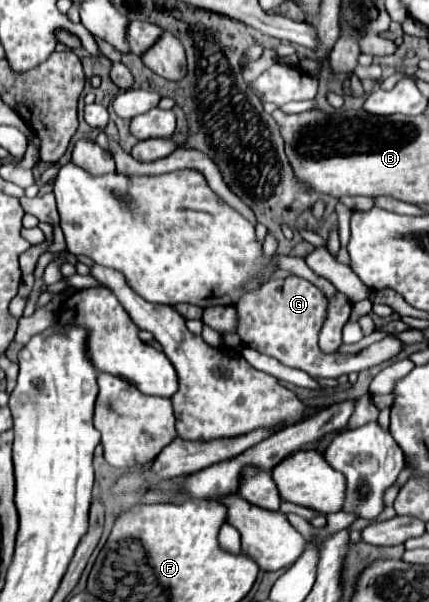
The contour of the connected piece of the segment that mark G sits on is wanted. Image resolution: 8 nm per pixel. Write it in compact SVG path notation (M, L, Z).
M300 277L268 281L258 291L244 295L236 309L240 317L238 335L246 347L252 347L264 355L272 355L284 365L302 369L314 379L336 379L352 371L360 373L368 367L392 359L402 349L402 343L398 339L386 337L380 343L374 343L368 349L354 355L320 351L318 335L320 327L324 325L324 319L328 317L328 299L318 287Z

